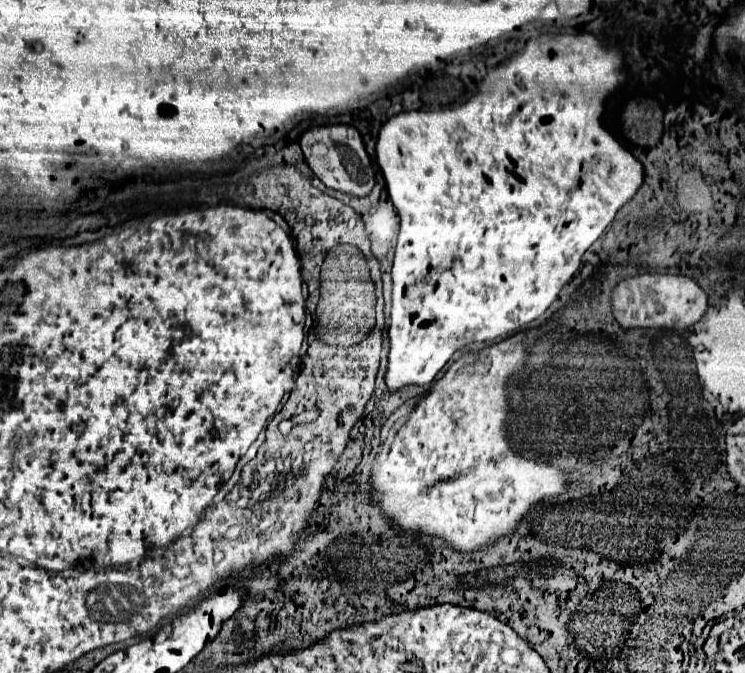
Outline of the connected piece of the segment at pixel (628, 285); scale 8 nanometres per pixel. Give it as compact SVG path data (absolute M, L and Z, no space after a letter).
M643 274L627 278L613 290L613 314L623 328L687 328L695 324L707 310L707 294L687 276L673 274Z

